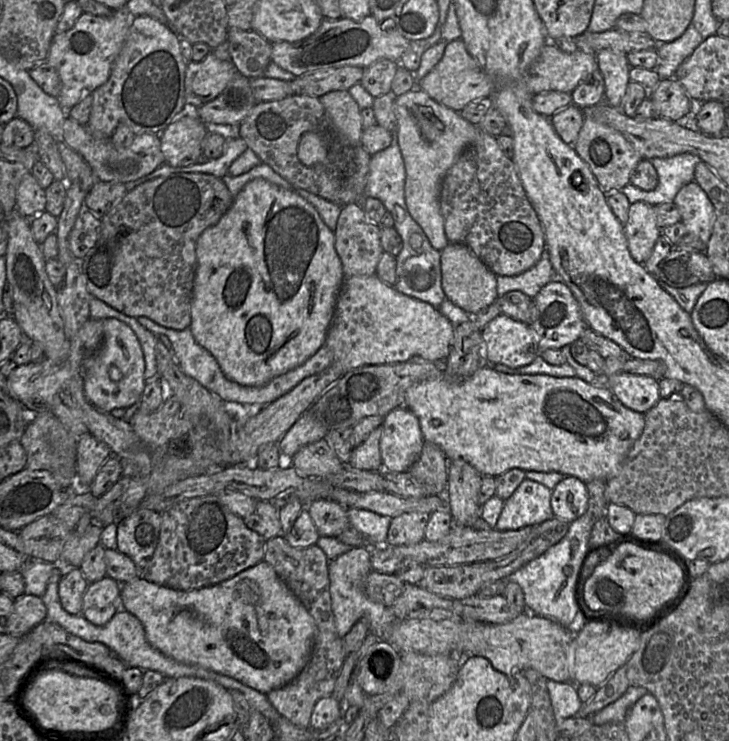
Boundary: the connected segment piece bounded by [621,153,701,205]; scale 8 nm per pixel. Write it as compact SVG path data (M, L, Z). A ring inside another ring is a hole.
M691 153L677 154L672 157L655 157L649 160L658 174L658 184L651 191L643 190L631 183L621 190L630 203L643 201L651 205L674 201L677 192L694 180L695 167L700 157Z

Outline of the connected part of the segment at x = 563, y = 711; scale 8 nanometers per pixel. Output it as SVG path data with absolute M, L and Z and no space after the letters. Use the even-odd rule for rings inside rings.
M548 679L546 686L556 723L577 714L582 704L577 694L578 683L557 682Z

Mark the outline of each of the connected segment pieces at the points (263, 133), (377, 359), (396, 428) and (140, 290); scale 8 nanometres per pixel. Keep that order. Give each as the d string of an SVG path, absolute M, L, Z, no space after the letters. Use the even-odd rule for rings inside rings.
M288 95L283 99L257 102L239 124L239 134L262 163L269 165L292 186L341 206L351 202L362 204L371 155L362 144L351 143L331 125L319 97ZM308 131L321 135L327 148L325 159L314 165L304 165L297 156L299 140Z
M375 274L345 277L324 345L332 352L332 367L341 376L364 365L405 362L413 358L446 361L454 325L427 302L407 296Z
M400 406L384 416L380 439L383 470L406 472L419 458L424 443L418 418Z
M174 173L147 181L127 191L123 198L101 217L99 239L79 261L88 292L127 316L144 316L175 330L189 327L197 265L197 240L205 229L218 223L233 199L221 178L205 173Z

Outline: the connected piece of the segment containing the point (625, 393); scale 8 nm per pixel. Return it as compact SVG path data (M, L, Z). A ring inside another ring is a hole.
M618 372L608 376L608 388L624 406L643 414L661 398L659 381L648 375Z

